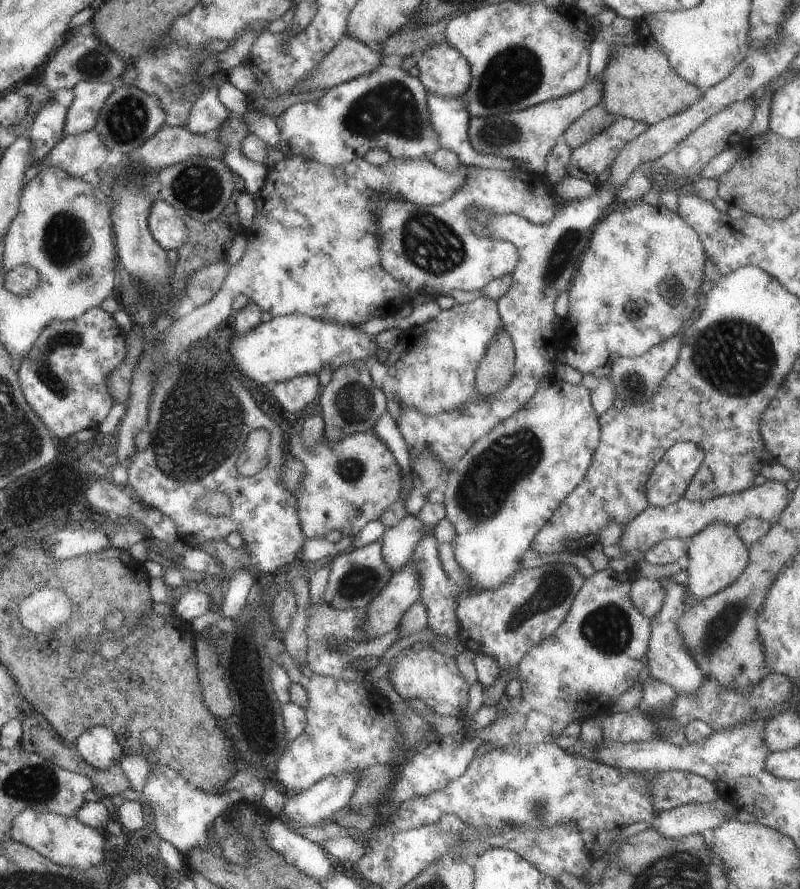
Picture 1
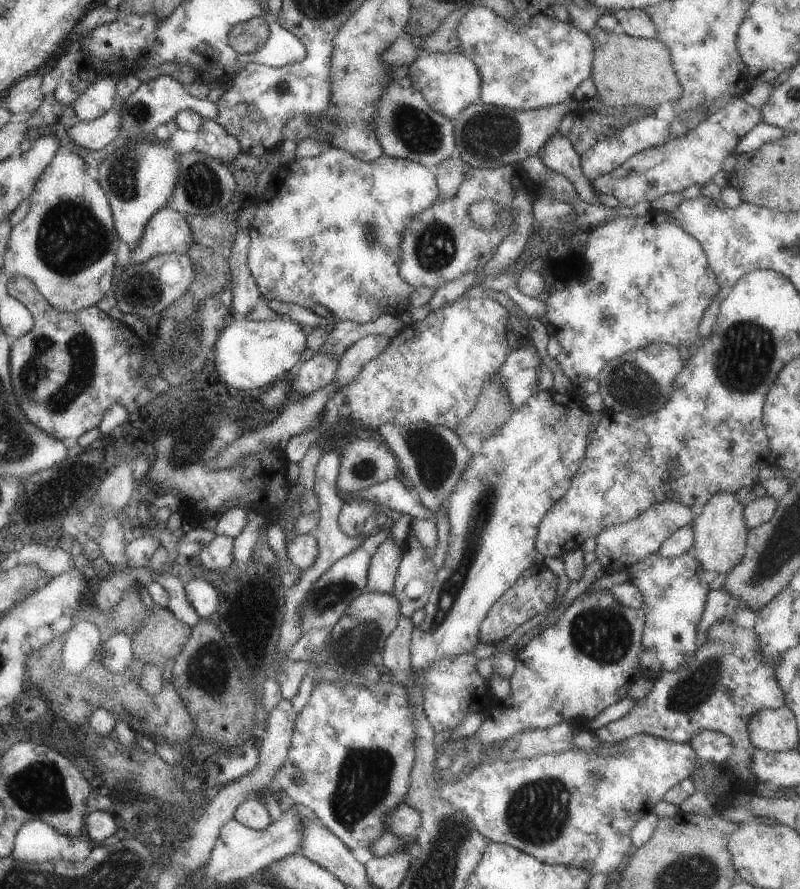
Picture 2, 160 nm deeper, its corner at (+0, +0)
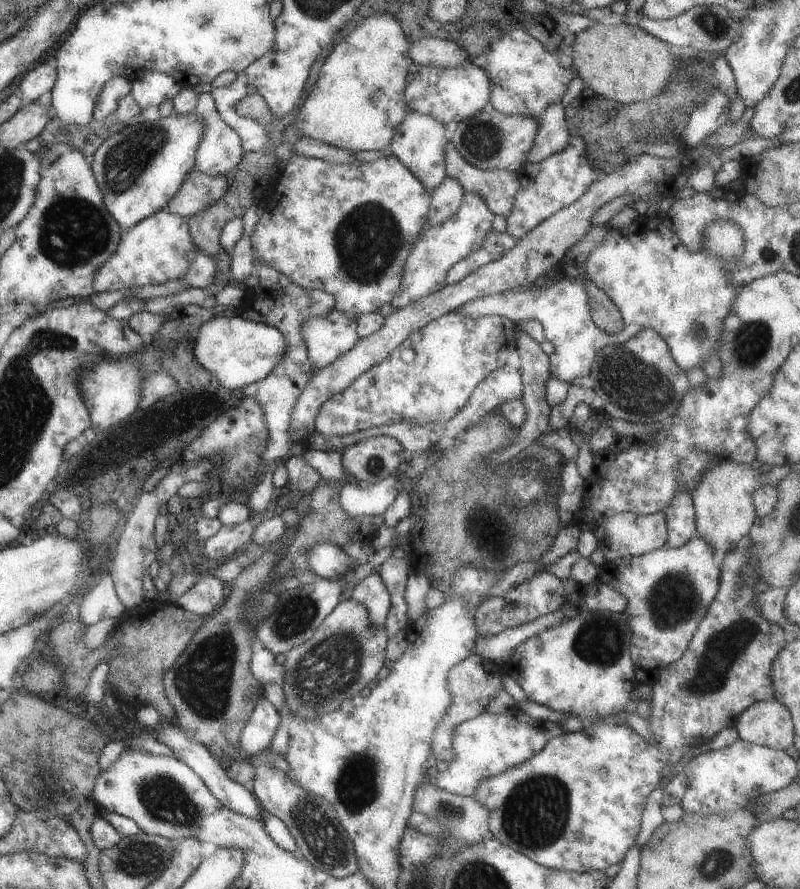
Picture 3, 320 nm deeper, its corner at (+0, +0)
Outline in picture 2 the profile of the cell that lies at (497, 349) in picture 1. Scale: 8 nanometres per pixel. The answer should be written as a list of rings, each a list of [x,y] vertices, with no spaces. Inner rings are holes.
[[[496,373],[483,382],[471,413],[454,429],[459,439],[469,434],[477,434],[482,440],[491,436],[501,424],[507,422],[514,410],[508,400],[507,389],[495,380]]]

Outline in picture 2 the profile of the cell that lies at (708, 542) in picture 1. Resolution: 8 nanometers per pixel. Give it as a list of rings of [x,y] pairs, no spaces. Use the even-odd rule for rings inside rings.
[[[719,492],[705,502],[700,514],[691,522],[693,545],[689,552],[703,572],[714,572],[715,576],[727,574],[743,558],[747,538],[742,518],[743,508],[733,493]]]

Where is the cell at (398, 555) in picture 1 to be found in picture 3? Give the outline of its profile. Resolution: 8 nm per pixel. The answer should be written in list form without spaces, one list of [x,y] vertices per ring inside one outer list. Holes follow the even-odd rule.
[[[372,570],[361,582],[355,584],[350,600],[361,602],[367,608],[367,618],[373,628],[383,626],[389,611],[390,597],[377,571]]]

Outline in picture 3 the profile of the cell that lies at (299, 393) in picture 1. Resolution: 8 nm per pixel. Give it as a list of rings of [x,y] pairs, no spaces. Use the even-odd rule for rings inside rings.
[[[335,309],[323,318],[309,318],[309,322],[301,326],[301,338],[305,340],[306,356],[311,362],[313,372],[337,360],[341,354],[345,354],[360,340],[356,334],[355,322]]]

